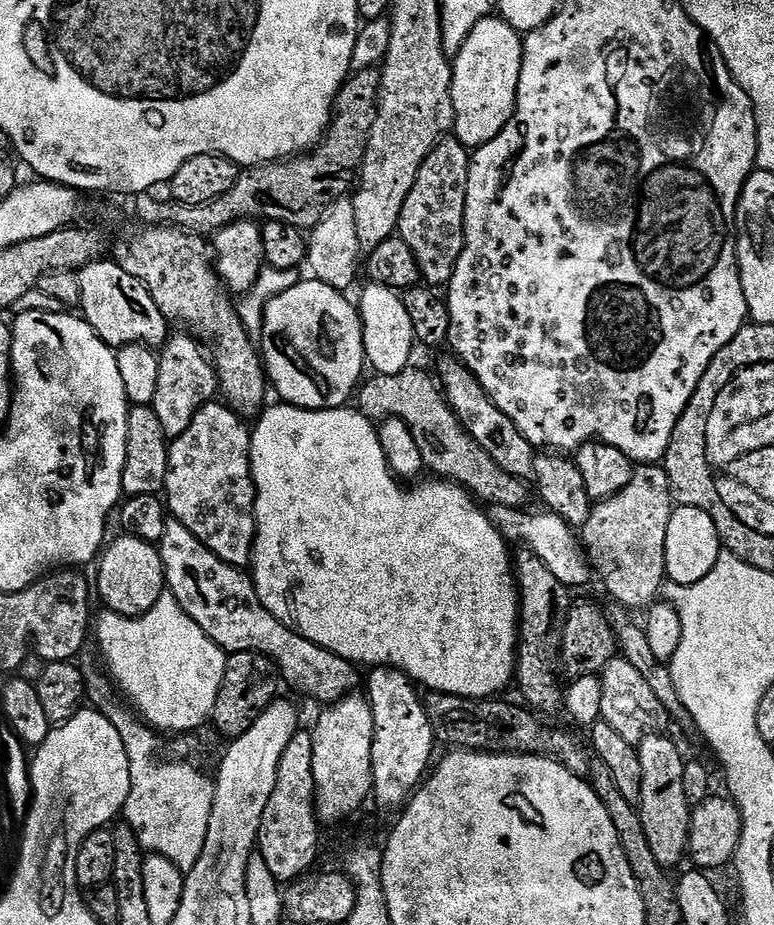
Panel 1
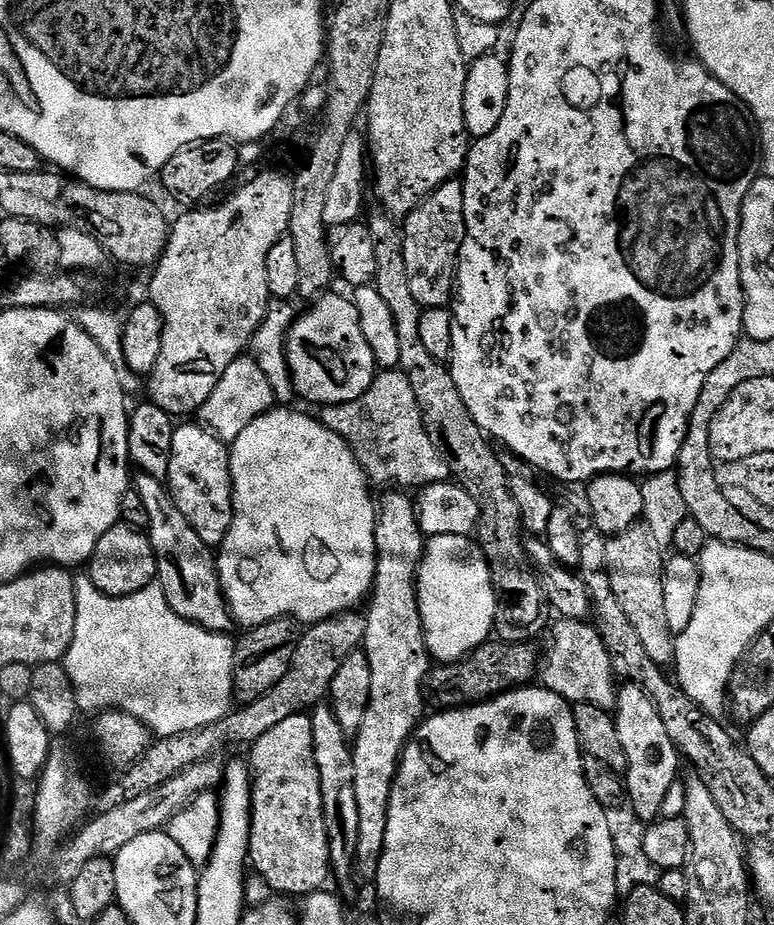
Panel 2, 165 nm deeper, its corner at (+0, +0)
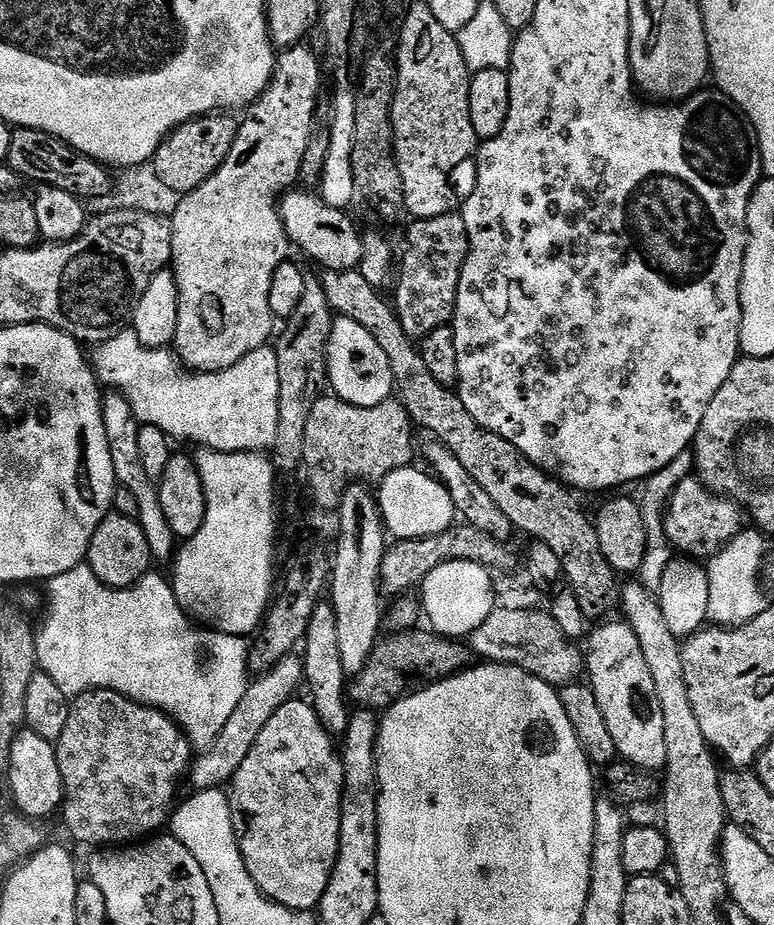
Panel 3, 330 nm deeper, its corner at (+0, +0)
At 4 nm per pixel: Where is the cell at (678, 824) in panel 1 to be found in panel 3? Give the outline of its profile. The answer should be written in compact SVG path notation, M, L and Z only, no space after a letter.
M623 619L611 620L597 623L586 637L586 680L594 698L598 698L598 710L606 718L606 730L614 738L617 757L655 773L666 762L666 722L662 722L658 690L654 690L650 666L642 658L642 646L638 646L632 627Z

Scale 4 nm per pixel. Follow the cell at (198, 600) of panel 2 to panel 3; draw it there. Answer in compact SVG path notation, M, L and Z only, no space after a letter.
M112 390L102 400L102 418L104 419L104 442L110 446L112 474L115 483L121 488L128 488L138 502L138 516L142 526L142 534L146 534L146 542L150 542L153 561L171 561L178 551L178 537L170 530L170 522L166 522L166 514L162 514L162 502L157 485L146 474L146 466L142 466L142 454L138 451L138 430L140 421L134 410L119 392Z

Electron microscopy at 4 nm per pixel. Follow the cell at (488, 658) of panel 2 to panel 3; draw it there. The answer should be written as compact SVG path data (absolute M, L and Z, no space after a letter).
M396 630L388 634L392 636L385 635L377 643L364 669L356 676L351 677L350 683L347 685L346 692L353 705L364 710L387 710L409 692L415 692L429 684L436 684L439 680L456 676L473 663L474 657L471 648L459 639L441 636L431 630L420 631Z

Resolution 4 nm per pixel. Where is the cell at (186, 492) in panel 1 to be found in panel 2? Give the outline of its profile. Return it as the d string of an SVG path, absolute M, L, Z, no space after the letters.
M192 422L181 423L174 434L167 483L178 510L194 526L194 534L209 546L218 546L226 538L234 518L230 448L203 423L188 423Z

